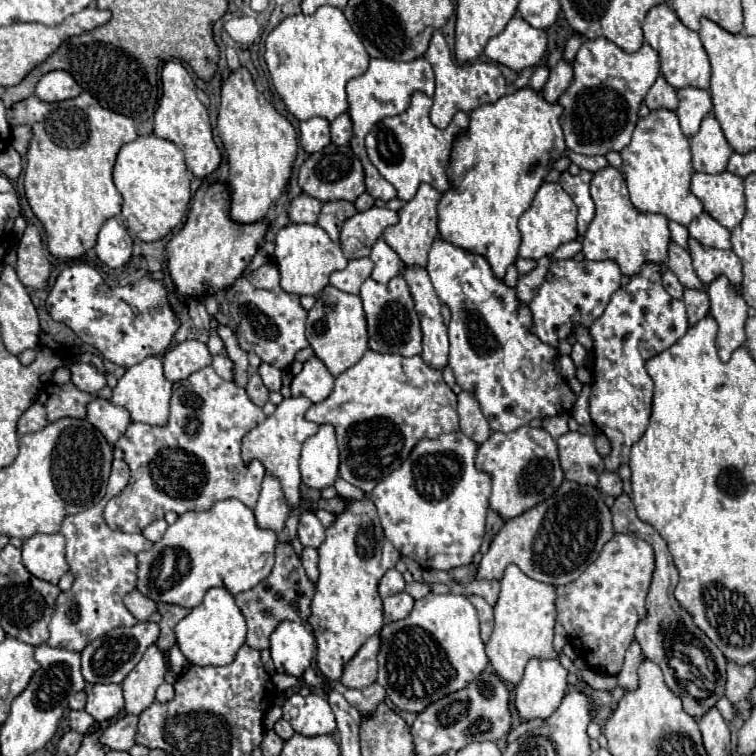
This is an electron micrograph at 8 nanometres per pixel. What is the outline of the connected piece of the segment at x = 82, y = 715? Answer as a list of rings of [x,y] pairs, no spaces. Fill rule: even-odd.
[[[71,711],[69,713],[69,725],[77,733],[85,733],[91,723],[93,723],[93,717],[87,711]]]

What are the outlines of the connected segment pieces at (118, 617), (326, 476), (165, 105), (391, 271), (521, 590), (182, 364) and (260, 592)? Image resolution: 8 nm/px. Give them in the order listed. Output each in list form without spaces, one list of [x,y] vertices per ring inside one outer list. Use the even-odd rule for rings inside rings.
[[[115,459],[107,483],[107,495],[91,509],[69,515],[63,521],[61,535],[67,539],[67,563],[75,575],[75,583],[69,591],[59,593],[53,617],[49,623],[49,647],[65,647],[67,651],[81,653],[93,639],[109,633],[115,627],[133,627],[137,619],[123,605],[123,597],[135,589],[137,553],[151,549],[151,541],[143,535],[119,533],[107,527],[103,519],[103,507],[129,483],[129,467],[123,459]]]
[[[321,425],[317,435],[309,437],[301,451],[301,479],[307,487],[323,491],[325,487],[333,487],[339,477],[339,449],[335,441],[335,429],[331,425]]]
[[[170,60],[163,65],[161,81],[163,81],[163,97],[153,116],[153,135],[175,143],[183,151],[185,163],[195,177],[211,175],[221,163],[221,153],[217,145],[213,143],[209,113],[205,105],[197,99],[197,91],[195,91],[195,83],[191,75],[187,73],[187,69],[179,63],[179,60]]]
[[[377,239],[377,243],[371,249],[369,259],[375,263],[371,279],[377,281],[377,283],[389,283],[403,269],[401,259],[397,257],[397,253],[383,239]]]
[[[509,565],[501,579],[501,593],[495,603],[495,629],[485,645],[489,663],[501,681],[517,685],[529,659],[559,659],[561,655],[571,661],[577,657],[571,647],[563,651],[553,649],[553,627],[555,627],[555,587],[529,579],[519,567]]]
[[[187,339],[169,351],[163,353],[161,357],[163,367],[165,367],[165,379],[171,383],[187,379],[191,373],[211,365],[211,353],[207,351],[207,345],[195,339]]]
[[[277,543],[275,567],[271,575],[263,579],[259,585],[255,585],[251,591],[235,597],[235,603],[247,621],[247,645],[253,649],[267,649],[269,635],[277,629],[277,623],[281,621],[307,623],[313,595],[315,595],[315,583],[305,575],[305,569],[295,549],[289,543]]]

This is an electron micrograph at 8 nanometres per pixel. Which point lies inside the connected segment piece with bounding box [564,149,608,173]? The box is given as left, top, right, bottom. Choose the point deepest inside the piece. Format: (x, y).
(590, 163)

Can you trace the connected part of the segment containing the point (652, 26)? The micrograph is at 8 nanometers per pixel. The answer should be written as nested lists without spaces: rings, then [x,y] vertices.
[[[657,5],[647,13],[643,21],[643,35],[645,35],[645,43],[649,43],[659,53],[661,75],[675,91],[685,89],[685,87],[709,89],[709,75],[711,75],[709,59],[699,41],[699,35],[687,29],[669,5]]]

